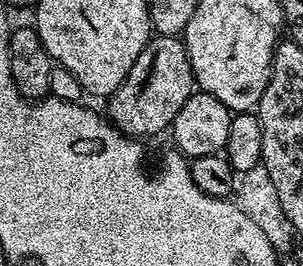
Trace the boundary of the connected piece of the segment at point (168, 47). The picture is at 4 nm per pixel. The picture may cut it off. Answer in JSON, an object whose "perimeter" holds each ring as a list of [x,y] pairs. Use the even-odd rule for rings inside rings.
{"perimeter":[[[150,36],[143,51],[139,51],[139,59],[127,71],[127,79],[108,98],[107,116],[122,133],[138,139],[153,137],[172,126],[175,115],[179,115],[179,107],[187,103],[187,99],[195,91],[195,82],[189,56],[185,50],[185,42],[180,36]]]}

